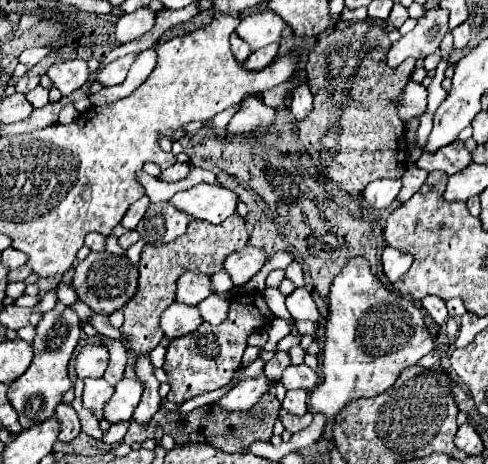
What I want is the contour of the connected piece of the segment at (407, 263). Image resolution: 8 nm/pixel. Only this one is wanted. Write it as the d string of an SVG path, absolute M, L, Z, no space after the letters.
M386 246L384 252L382 252L382 266L384 266L386 278L390 282L396 282L396 278L406 274L406 270L412 266L412 258L410 258L408 252Z

